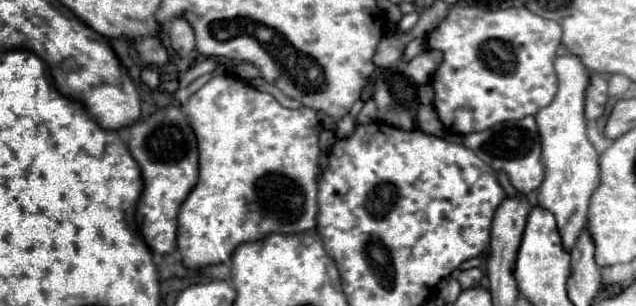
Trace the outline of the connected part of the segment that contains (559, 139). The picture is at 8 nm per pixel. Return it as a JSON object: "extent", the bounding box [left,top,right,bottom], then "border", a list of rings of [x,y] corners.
{"extent":[535,54,599,250],"border":[[[575,54],[559,56],[555,60],[555,72],[559,78],[559,92],[553,102],[535,116],[543,148],[541,160],[545,166],[545,180],[539,186],[537,204],[555,216],[563,246],[571,250],[585,228],[589,198],[599,182],[599,156],[585,134],[585,90],[589,88],[591,72]]]}

